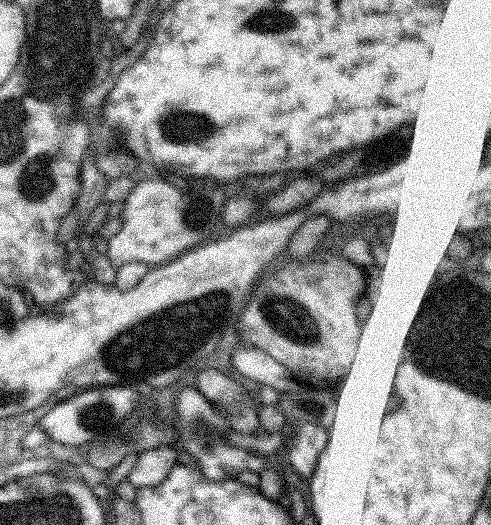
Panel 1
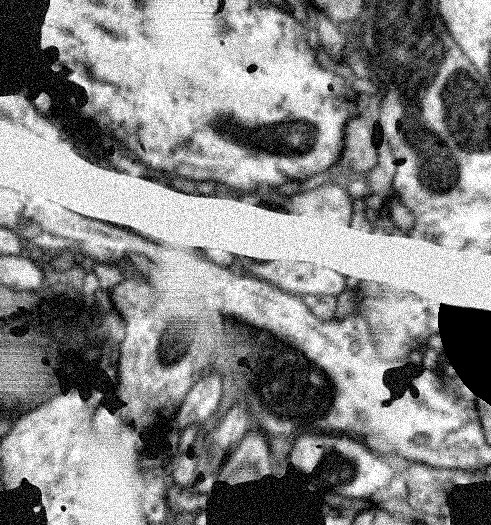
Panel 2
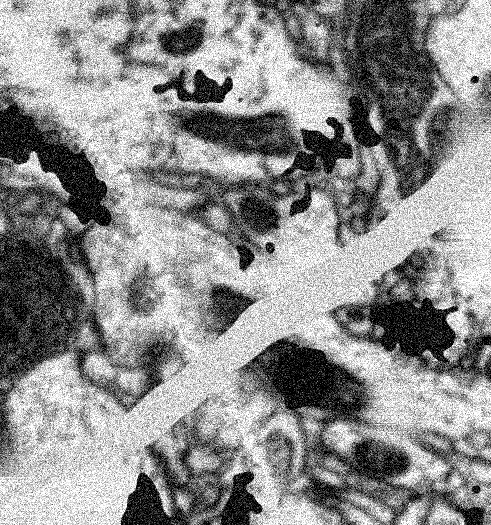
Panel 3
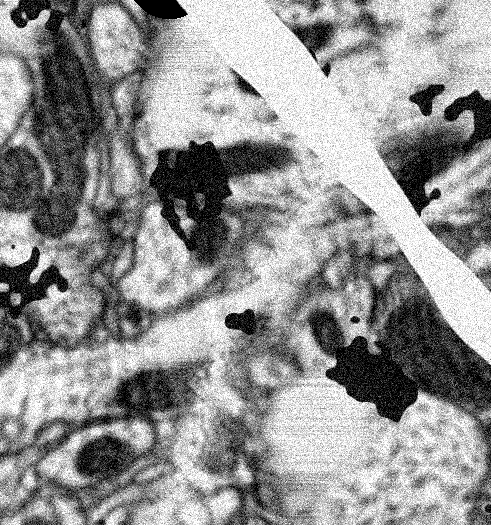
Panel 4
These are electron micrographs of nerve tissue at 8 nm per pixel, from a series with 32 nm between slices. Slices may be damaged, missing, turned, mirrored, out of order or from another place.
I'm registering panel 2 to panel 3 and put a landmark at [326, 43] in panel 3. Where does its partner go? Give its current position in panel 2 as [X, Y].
[344, 50]

